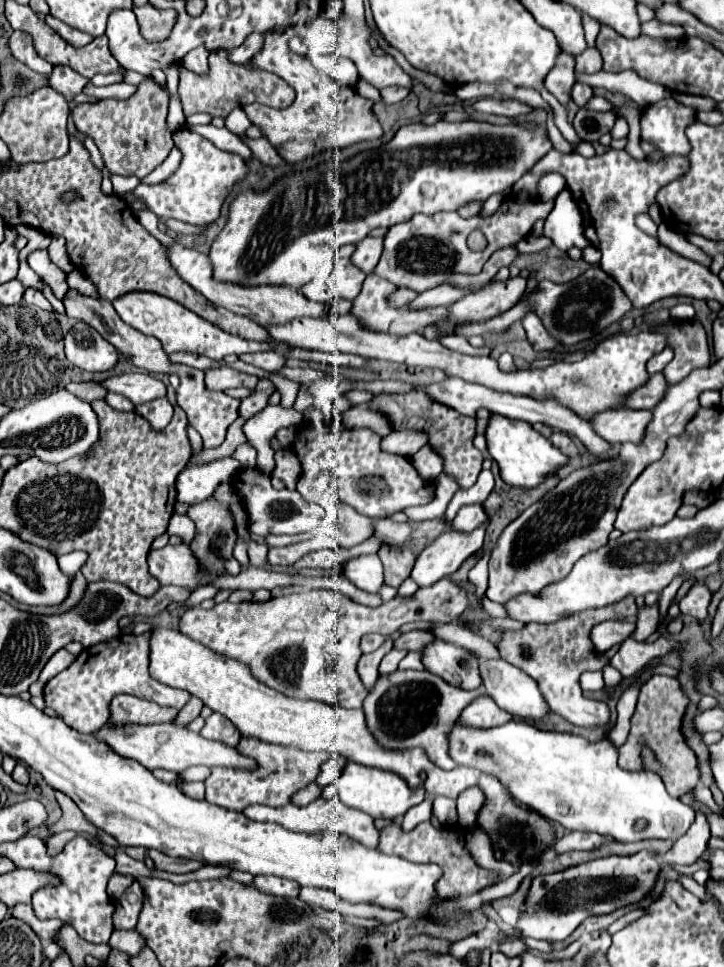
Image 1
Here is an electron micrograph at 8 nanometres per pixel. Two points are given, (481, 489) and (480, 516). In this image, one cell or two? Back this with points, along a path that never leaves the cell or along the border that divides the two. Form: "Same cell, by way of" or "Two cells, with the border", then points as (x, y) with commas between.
Two cells, with the border (450, 524), (455, 519), (457, 512), (463, 506), (482, 504)

